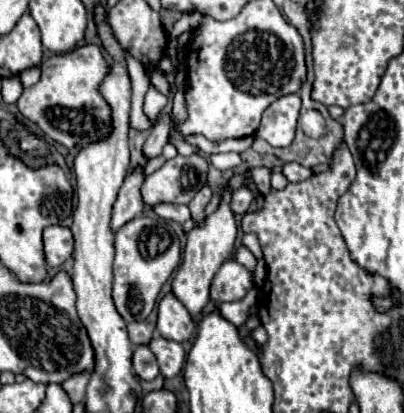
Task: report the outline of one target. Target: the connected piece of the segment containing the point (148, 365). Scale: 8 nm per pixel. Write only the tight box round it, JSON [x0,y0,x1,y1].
[132,345,160,381]

